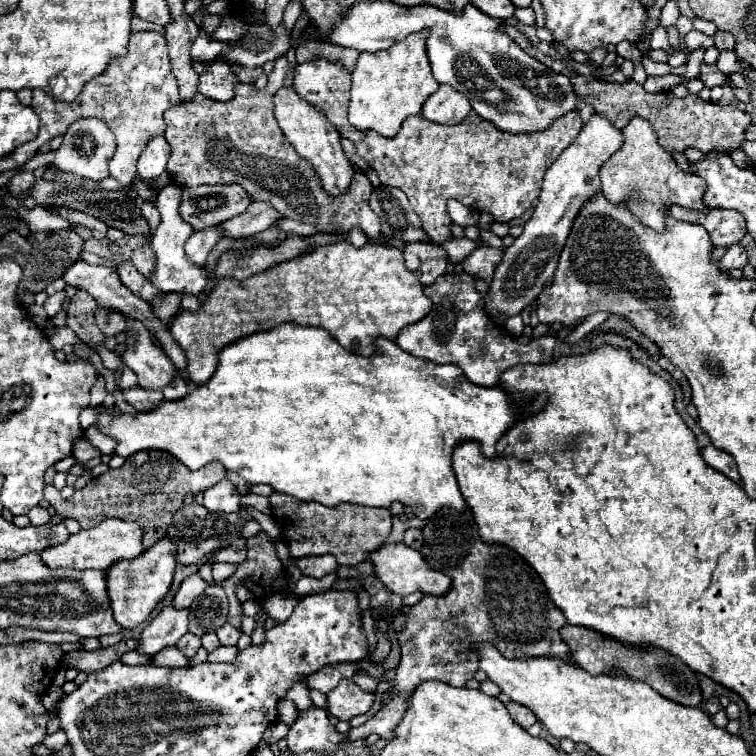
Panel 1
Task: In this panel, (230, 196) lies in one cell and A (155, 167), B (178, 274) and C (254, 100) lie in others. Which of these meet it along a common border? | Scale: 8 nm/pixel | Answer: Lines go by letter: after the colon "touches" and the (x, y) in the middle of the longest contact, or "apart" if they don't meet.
A: apart
B: touches (181, 212)
C: touches (223, 183)

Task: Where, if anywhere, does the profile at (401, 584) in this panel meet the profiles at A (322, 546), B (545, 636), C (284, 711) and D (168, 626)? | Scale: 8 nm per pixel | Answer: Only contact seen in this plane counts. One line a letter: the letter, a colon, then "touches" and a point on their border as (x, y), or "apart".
A: touches (374, 549)
B: touches (436, 570)
C: apart
D: apart

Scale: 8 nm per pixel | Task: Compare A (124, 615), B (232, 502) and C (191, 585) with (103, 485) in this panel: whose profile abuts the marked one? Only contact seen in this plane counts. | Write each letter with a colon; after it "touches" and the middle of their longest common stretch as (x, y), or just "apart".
A: touches (155, 543)
B: touches (214, 483)
C: apart

